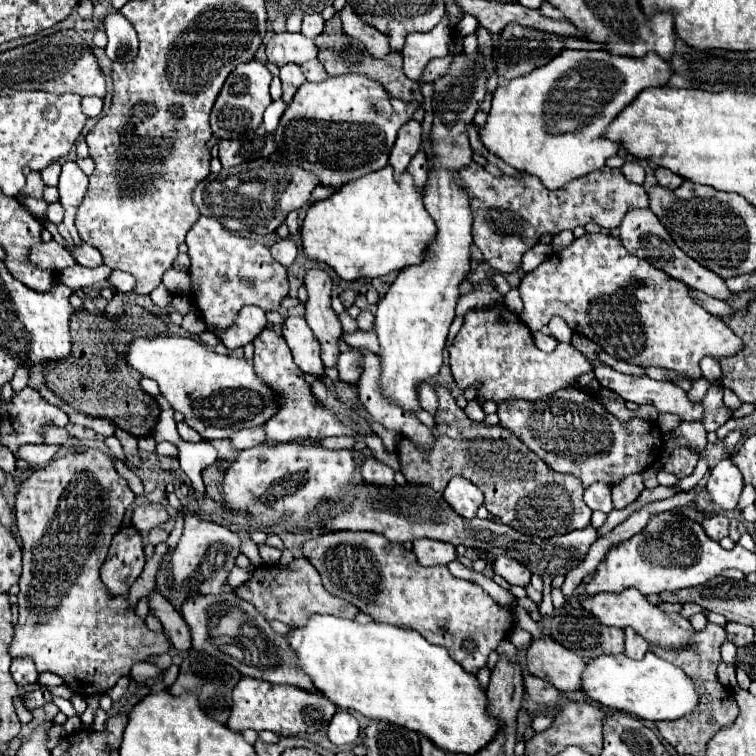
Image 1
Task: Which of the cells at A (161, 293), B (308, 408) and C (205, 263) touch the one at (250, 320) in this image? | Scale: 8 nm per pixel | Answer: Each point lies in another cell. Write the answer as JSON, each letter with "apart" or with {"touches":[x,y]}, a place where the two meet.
{"A":"apart","B":{"touches":[259,333]},"C":{"touches":[238,314]}}

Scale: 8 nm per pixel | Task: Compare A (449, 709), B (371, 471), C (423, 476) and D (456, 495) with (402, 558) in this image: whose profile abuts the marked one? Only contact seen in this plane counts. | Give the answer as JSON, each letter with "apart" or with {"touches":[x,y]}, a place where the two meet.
{"A":{"touches":[429,642]},"B":"apart","C":"apart","D":"apart"}

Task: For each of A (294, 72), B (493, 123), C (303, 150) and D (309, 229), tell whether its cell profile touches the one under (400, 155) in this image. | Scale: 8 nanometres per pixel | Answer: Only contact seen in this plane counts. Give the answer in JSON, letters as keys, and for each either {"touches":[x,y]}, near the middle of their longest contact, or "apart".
{"A":"apart","B":"apart","C":{"touches":[395,139]},"D":{"touches":[393,173]}}

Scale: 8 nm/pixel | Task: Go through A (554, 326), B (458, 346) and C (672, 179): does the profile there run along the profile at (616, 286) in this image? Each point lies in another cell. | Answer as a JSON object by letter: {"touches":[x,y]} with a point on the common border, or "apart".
{"A":{"touches":[562,319]},"B":{"touches":[525,324]},"C":"apart"}

